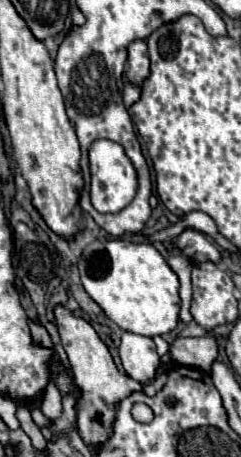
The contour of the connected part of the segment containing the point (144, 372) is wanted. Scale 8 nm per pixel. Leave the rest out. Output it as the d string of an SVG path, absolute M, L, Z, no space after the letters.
M123 332L121 336L119 358L125 372L141 384L149 384L149 380L157 374L157 368L161 364L153 340L131 332Z

